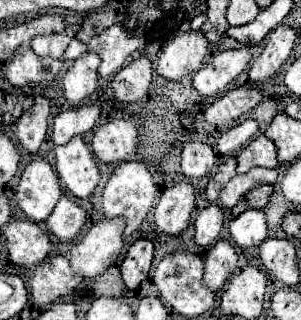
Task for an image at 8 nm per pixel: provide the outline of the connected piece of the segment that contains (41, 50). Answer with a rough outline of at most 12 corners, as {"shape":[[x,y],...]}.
{"shape":[[79,26],[61,34],[35,36],[31,48],[37,56],[61,58]]}

